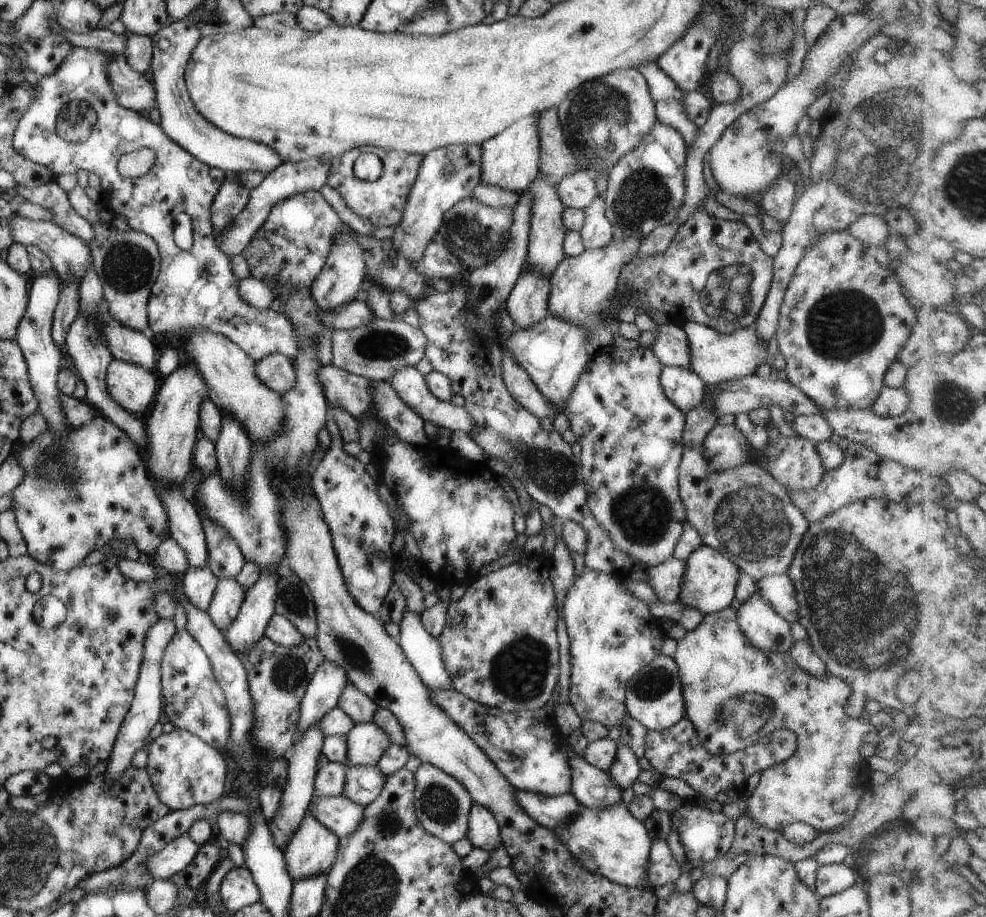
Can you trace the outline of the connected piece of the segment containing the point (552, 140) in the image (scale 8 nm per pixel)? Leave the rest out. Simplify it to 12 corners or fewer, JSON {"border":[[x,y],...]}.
{"border":[[556,107],[537,113],[539,172],[554,185],[579,170]]}

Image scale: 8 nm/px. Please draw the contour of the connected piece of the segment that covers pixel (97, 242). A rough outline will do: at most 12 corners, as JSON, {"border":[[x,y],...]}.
{"border":[[76,184],[88,248],[109,315],[147,333],[160,269],[155,240],[116,230]]}

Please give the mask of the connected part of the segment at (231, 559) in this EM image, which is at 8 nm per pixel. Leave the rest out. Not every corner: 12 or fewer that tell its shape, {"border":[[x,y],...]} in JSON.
{"border":[[199,520],[207,568],[234,578],[246,561],[225,528]]}

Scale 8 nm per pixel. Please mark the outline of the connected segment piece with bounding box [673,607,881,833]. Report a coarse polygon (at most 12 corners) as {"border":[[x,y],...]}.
{"border":[[736,610],[677,639],[684,716],[719,756],[796,750],[742,813],[780,833],[851,820],[877,729],[851,689],[763,653]]}

